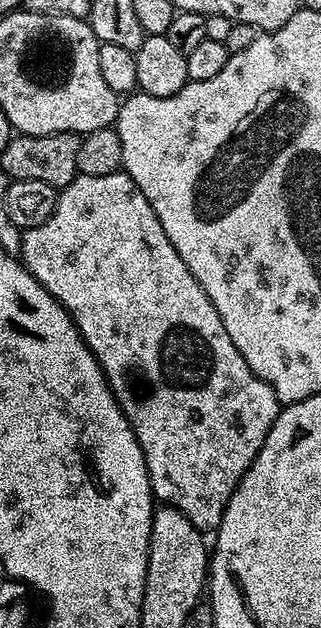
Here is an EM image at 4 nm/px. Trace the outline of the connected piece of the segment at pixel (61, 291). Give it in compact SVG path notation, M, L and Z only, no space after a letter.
M123 170L105 176L77 174L74 182L59 189L50 218L42 226L23 229L18 256L69 312L100 363L142 446L153 497L161 505L186 514L198 529L219 528L230 494L262 450L282 405L272 387L246 366L246 358L230 342L214 302L206 298L206 290L198 286L186 262L178 258L178 250L170 246L158 214L154 214L142 190Z

